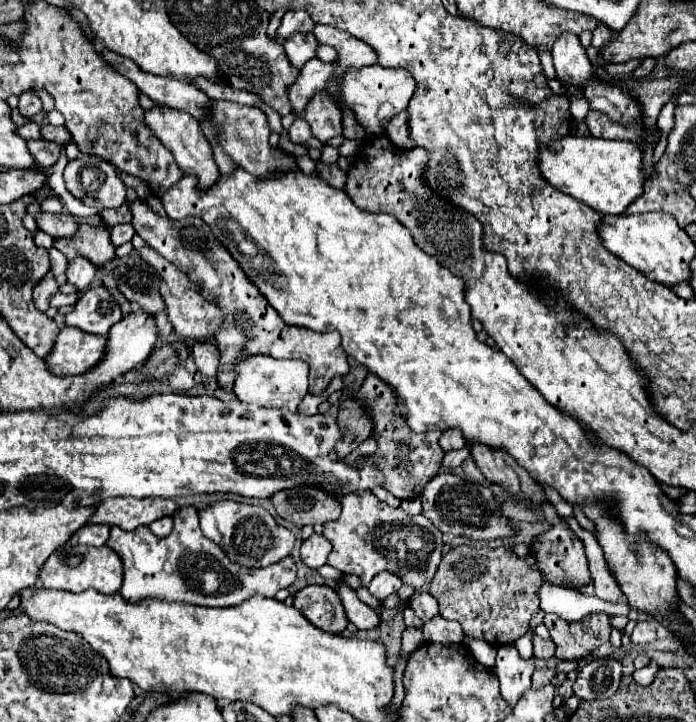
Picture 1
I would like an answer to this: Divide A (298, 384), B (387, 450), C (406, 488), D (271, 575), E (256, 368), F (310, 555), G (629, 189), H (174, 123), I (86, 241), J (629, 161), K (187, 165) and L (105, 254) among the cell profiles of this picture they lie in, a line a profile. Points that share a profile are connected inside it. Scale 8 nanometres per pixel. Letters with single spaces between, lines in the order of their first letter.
A E
B C
D
F
G J
H K
I L

